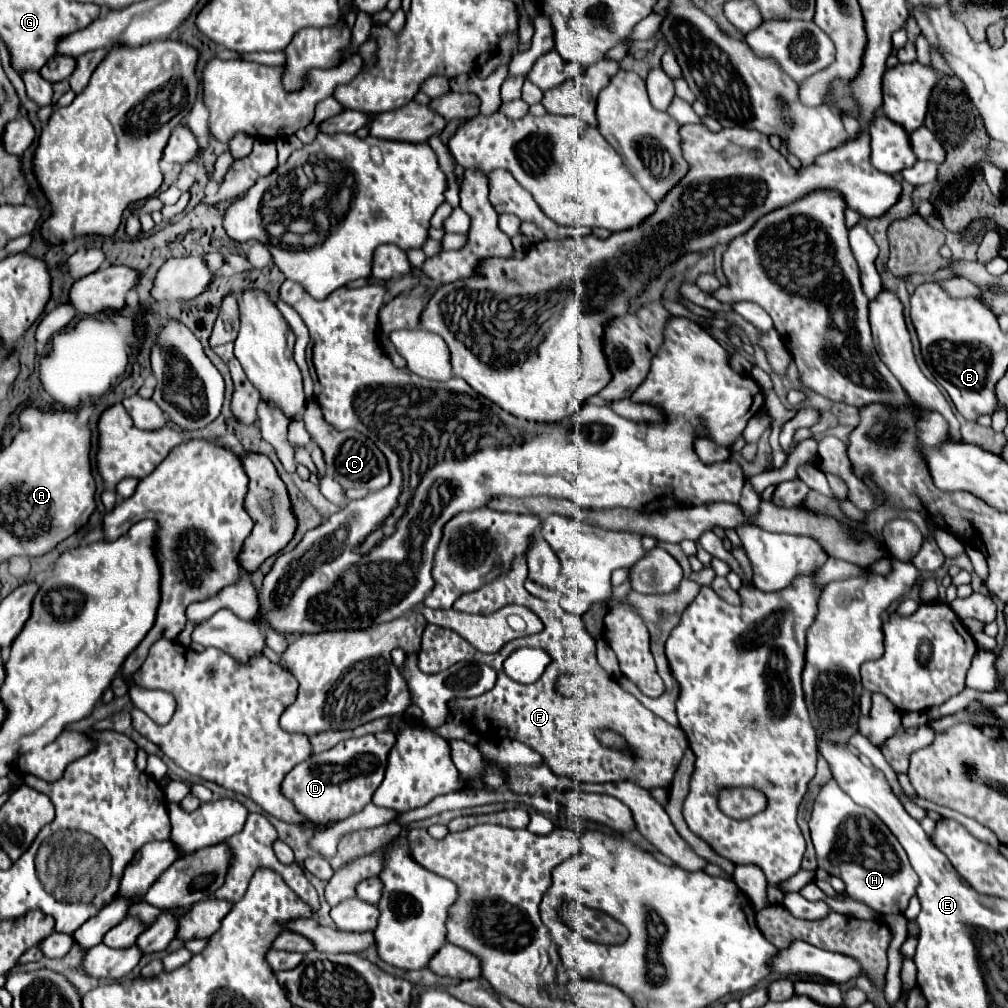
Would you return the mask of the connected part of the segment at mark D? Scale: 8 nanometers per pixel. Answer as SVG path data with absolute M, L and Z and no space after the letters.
M392 730L338 742L334 748L312 754L304 762L296 764L284 776L280 792L296 806L302 816L312 822L338 822L352 814L358 814L366 804L370 804L372 794L380 786L388 762L388 752L392 750L394 742L396 732Z

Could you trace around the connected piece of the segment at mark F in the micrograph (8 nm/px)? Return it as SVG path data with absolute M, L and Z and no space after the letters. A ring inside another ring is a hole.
M514 558L512 566L500 574L498 578L494 578L492 582L488 582L486 586L474 590L474 592L466 592L462 594L456 602L454 602L454 610L458 612L468 612L468 614L486 614L486 612L496 612L498 608L506 606L506 604L522 604L532 608L532 612L536 612L540 616L540 620L544 622L544 630L532 636L524 636L524 638L516 638L508 644L502 646L502 650L494 652L494 654L482 654L480 650L476 650L470 642L466 642L458 632L452 632L448 628L440 628L440 626L428 626L428 630L424 628L422 634L422 648L418 652L418 662L420 662L420 670L427 674L436 674L446 670L462 660L476 660L476 662L484 662L488 666L492 666L498 674L498 680L494 684L494 688L478 698L458 698L458 700L450 700L448 708L450 712L456 714L464 714L468 718L468 726L486 726L490 728L492 736L502 736L508 740L520 740L526 746L530 746L532 750L536 750L544 762L548 764L548 768L556 774L556 776L568 776L576 782L634 782L642 788L652 790L652 796L666 806L668 804L668 788L656 788L656 786L668 786L672 782L672 776L684 756L684 750L688 748L688 740L684 742L684 730L678 726L670 726L668 722L664 722L662 718L658 718L654 712L650 712L648 708L644 708L632 694L624 692L618 682L614 681L610 676L606 676L606 672L598 664L596 664L596 644L592 642L592 636L586 634L586 628L582 624L582 620L574 614L568 614L564 608L560 608L556 602L544 602L536 596L532 596L526 588L524 582L528 578L528 564L526 558ZM522 646L540 646L550 658L552 662L546 666L544 674L534 682L534 684L520 684L514 682L512 678L508 678L504 674L502 662L510 656L510 652L522 648ZM562 674L572 674L572 678L578 684L578 694L572 696L562 696L556 690L556 682L558 676ZM596 728L604 728L604 730L612 730L612 732L620 732L620 736L626 740L628 748L618 750L618 748L608 748L604 746L598 736L596 736Z

